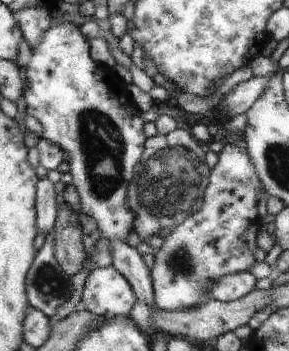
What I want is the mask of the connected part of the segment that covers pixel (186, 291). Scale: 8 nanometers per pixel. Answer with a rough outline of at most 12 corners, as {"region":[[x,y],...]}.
{"region":[[225,142],[202,208],[155,250],[154,305],[185,311],[249,271],[263,188]]}

